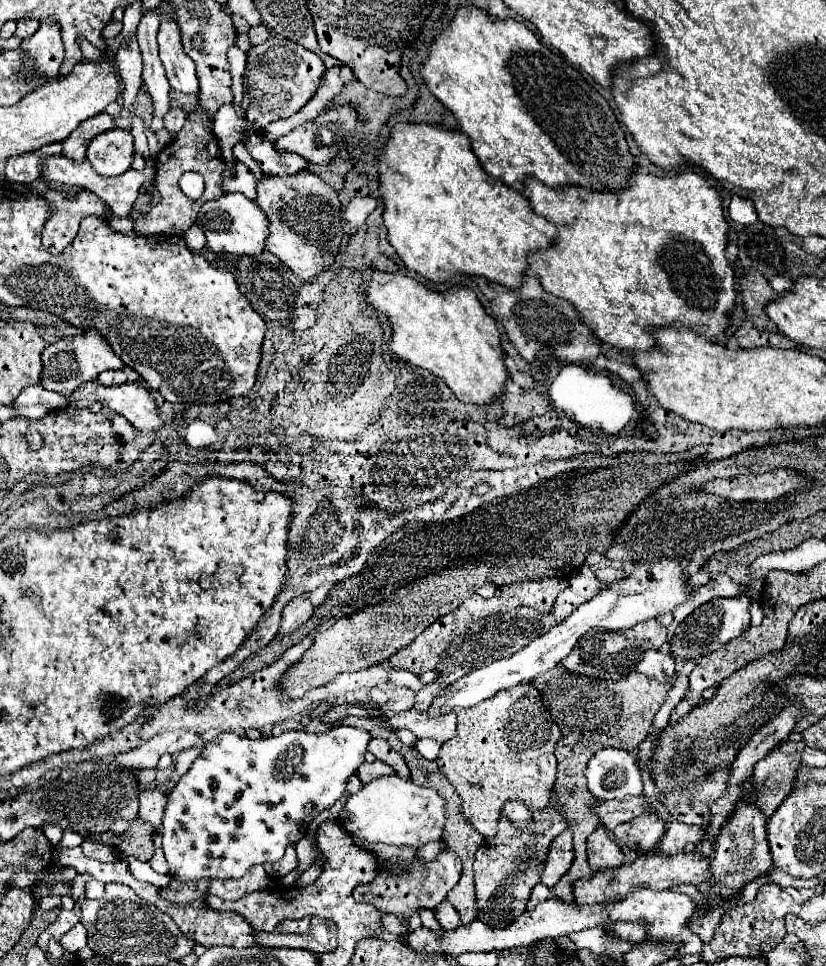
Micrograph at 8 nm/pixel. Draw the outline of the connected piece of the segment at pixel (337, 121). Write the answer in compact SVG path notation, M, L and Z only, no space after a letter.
M350 105L332 107L332 109L324 111L324 113L320 113L316 119L296 127L288 135L284 135L278 141L274 141L274 147L280 147L282 151L288 151L288 153L298 153L304 159L308 159L310 163L326 165L334 157L338 157L338 153L342 149L346 149L346 145L350 143L352 137L356 137L356 123L358 123L358 113L356 113L354 107L350 107Z

